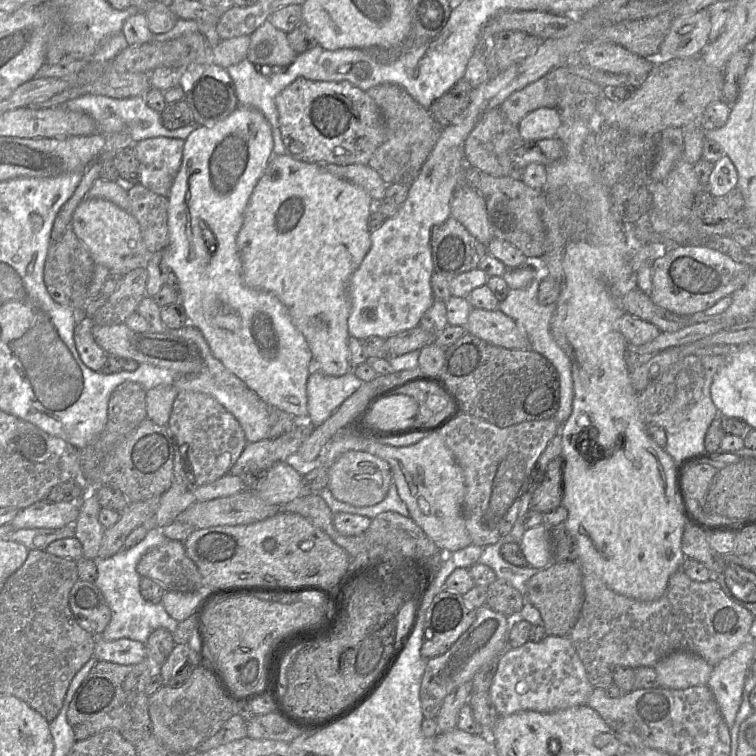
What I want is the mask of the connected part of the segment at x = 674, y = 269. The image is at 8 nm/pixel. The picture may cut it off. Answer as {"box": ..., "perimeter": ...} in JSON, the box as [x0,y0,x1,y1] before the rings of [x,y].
{"box":[650,245,755,316],"perimeter":[[[681,245],[672,248],[651,264],[650,299],[659,307],[679,316],[691,316],[712,307],[720,299],[731,296],[755,271],[751,266],[705,246]]]}

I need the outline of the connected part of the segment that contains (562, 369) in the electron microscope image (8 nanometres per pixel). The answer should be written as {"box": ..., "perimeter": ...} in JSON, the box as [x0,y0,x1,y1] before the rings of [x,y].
{"box":[498,275,574,425],"perimeter":[[[539,275],[525,288],[510,288],[507,298],[499,303],[498,309],[516,322],[518,328],[528,339],[530,349],[541,354],[556,368],[560,378],[560,401],[559,408],[553,418],[558,424],[562,425],[572,413],[574,398],[572,368],[570,359],[557,344],[550,330],[551,320],[557,308],[556,303],[543,305],[538,301],[538,290],[541,280],[542,276]]]}

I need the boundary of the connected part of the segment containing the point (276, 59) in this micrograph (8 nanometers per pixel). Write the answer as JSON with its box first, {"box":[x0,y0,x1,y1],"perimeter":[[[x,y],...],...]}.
{"box":[246,20,297,68],"perimeter":[[[268,20],[249,37],[246,59],[255,66],[287,68],[297,56],[288,43],[287,34]]]}

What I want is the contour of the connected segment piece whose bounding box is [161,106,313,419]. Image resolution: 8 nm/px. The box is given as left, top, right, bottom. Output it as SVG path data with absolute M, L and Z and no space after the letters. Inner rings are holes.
M238 106L227 118L209 126L198 127L185 140L180 169L174 179L168 195L168 230L169 242L161 250L163 258L169 269L174 272L179 280L179 302L185 309L188 324L195 326L202 333L209 345L213 356L218 359L230 372L241 379L248 388L267 403L271 408L287 412L296 419L306 419L308 416L306 383L310 372L313 370L313 356L303 334L294 325L287 307L273 294L248 287L242 276L242 263L237 248L237 236L242 227L244 214L250 197L259 179L265 172L273 157L273 137L271 125L258 110L250 107ZM237 314L241 319L241 327L238 330L228 330L218 327L215 323L217 316Z

